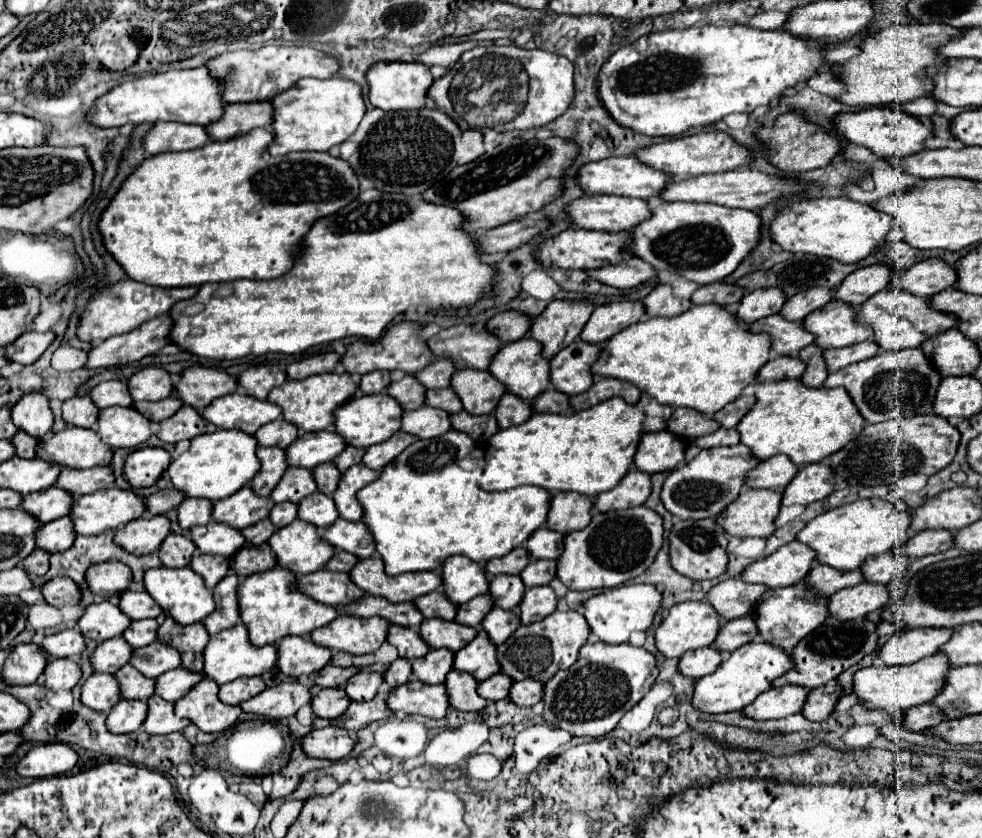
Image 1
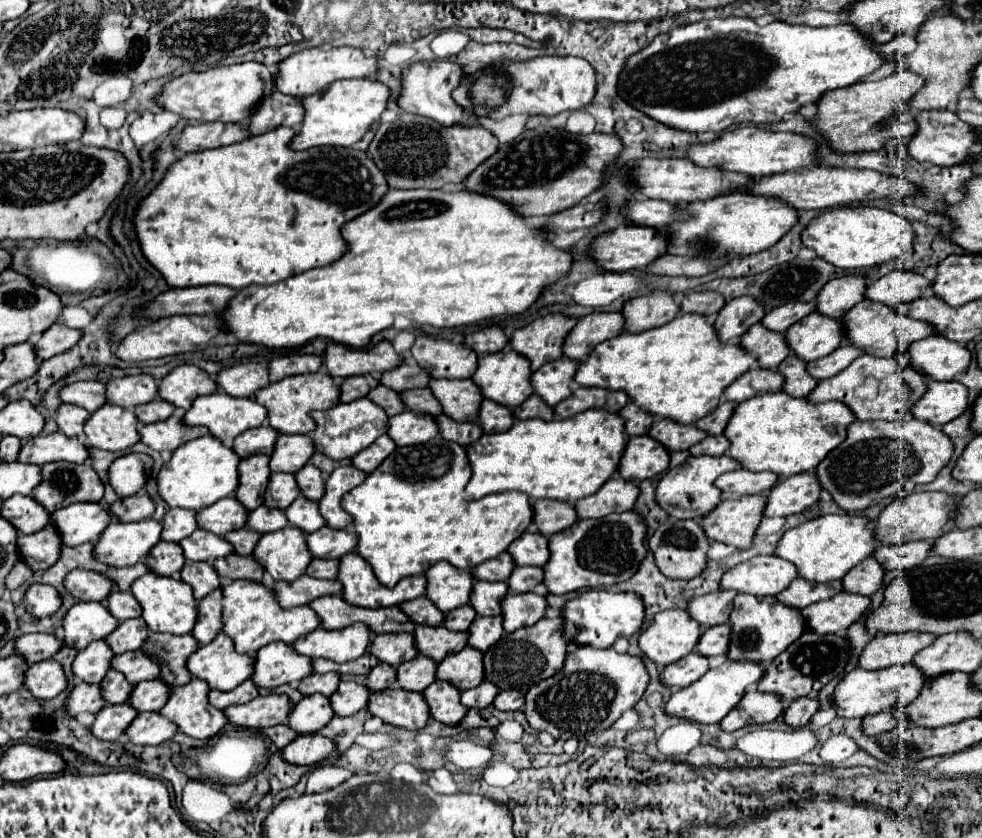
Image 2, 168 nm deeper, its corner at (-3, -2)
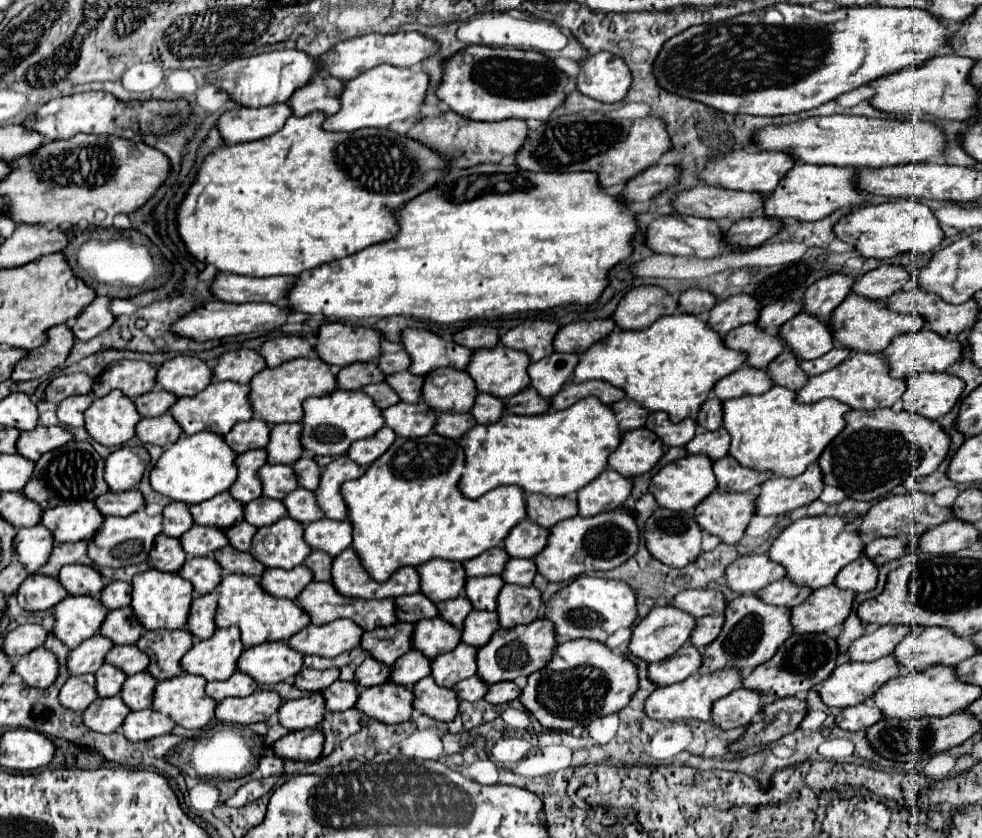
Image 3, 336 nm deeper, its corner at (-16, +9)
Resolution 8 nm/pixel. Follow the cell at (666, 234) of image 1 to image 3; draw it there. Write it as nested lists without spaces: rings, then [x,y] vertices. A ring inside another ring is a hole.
[[[798,164],[780,180],[774,192],[768,194],[768,198],[762,204],[762,214],[766,218],[776,220],[802,220],[802,222],[814,222],[822,220],[828,214],[832,214],[838,208],[844,206],[856,206],[864,200],[862,192],[858,192],[852,186],[852,178],[856,176],[854,168],[838,168],[838,166],[814,166],[814,164]]]

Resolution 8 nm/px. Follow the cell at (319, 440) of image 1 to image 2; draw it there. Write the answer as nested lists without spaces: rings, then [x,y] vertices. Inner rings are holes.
[[[279,435],[271,453],[269,467],[271,471],[297,473],[297,465],[305,467],[311,455],[311,439],[307,439],[307,435]]]

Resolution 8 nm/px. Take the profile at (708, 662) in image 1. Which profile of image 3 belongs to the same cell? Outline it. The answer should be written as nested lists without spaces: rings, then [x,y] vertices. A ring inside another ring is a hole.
[[[686,644],[684,648],[680,648],[680,652],[676,652],[668,660],[650,664],[648,678],[658,686],[670,686],[686,680],[700,666],[702,666],[702,652],[692,644]]]

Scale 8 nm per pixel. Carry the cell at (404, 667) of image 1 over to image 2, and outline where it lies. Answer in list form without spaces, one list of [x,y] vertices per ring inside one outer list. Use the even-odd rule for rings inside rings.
[[[377,663],[369,675],[367,675],[367,689],[369,691],[383,691],[383,689],[389,689],[389,687],[395,687],[395,669],[393,667],[387,667],[385,663]]]

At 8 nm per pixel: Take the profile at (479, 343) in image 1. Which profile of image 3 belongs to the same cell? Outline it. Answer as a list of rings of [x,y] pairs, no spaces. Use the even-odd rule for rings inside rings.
[[[406,328],[402,336],[406,352],[412,358],[412,366],[408,370],[418,376],[428,376],[440,366],[466,370],[468,360],[472,356],[472,350],[456,344],[454,340],[444,340],[434,332],[426,332],[420,328]]]

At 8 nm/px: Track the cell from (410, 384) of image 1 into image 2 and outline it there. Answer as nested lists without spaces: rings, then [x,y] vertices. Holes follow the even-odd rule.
[[[383,385],[371,389],[369,395],[367,395],[367,399],[371,399],[375,405],[379,405],[389,417],[391,417],[391,415],[397,415],[397,413],[401,413],[401,411],[405,411],[405,407],[401,405],[399,393],[391,391],[389,387],[383,387]]]

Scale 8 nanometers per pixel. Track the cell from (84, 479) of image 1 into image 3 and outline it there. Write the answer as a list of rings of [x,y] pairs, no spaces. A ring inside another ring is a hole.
[[[68,442],[62,448],[46,452],[36,462],[32,480],[22,488],[22,492],[36,500],[42,508],[54,508],[60,504],[72,504],[82,500],[96,500],[96,496],[108,492],[104,480],[104,460],[88,442]]]

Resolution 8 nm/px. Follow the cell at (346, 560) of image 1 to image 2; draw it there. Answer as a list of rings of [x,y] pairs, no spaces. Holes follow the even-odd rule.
[[[313,559],[307,565],[307,571],[311,577],[319,577],[319,579],[335,579],[337,577],[337,569],[339,569],[339,561],[331,559],[331,561],[323,561],[323,559]]]

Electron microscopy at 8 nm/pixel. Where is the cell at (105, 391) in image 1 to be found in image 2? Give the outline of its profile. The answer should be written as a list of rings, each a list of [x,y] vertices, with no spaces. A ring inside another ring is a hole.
[[[77,381],[77,383],[65,385],[59,391],[59,401],[83,407],[89,413],[93,413],[95,409],[105,405],[103,391],[105,391],[105,385],[99,381]]]

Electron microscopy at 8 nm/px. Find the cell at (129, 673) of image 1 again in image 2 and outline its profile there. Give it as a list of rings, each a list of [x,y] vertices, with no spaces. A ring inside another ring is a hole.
[[[107,671],[107,675],[103,677],[103,681],[99,683],[103,699],[111,705],[115,703],[125,703],[127,695],[131,693],[131,683],[127,683],[127,679],[123,679],[123,675],[117,675],[117,671]]]

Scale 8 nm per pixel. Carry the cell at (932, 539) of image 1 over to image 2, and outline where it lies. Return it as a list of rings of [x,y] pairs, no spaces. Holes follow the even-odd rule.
[[[911,541],[903,545],[879,545],[873,553],[873,559],[885,571],[901,571],[917,567],[931,553],[931,543],[927,541]]]

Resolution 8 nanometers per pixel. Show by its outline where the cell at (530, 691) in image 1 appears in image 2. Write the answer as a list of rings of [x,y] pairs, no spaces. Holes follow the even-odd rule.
[[[507,689],[499,691],[499,695],[491,703],[499,711],[517,711],[523,707],[523,693],[517,689]]]

